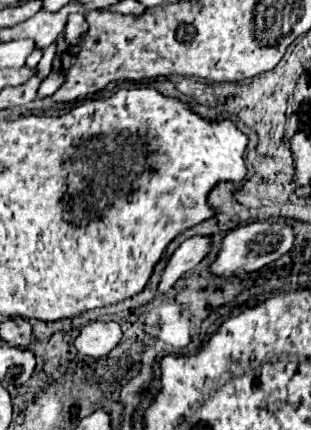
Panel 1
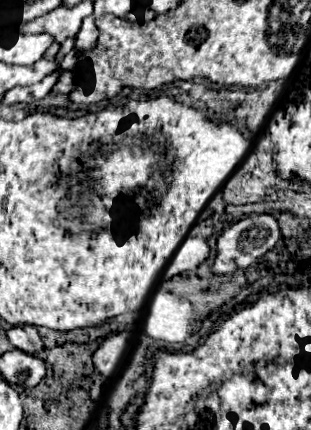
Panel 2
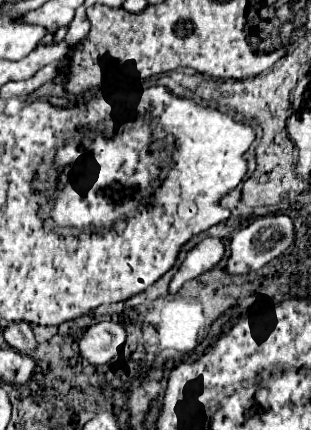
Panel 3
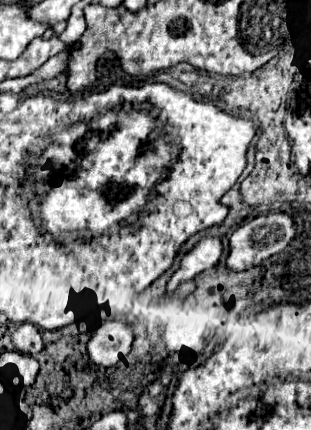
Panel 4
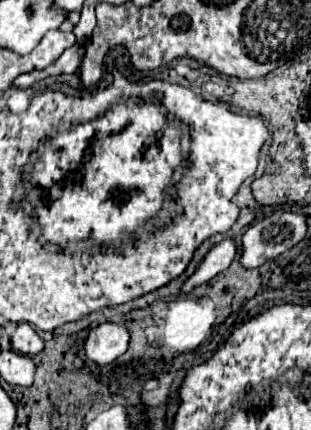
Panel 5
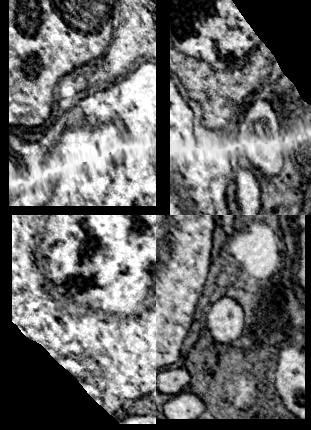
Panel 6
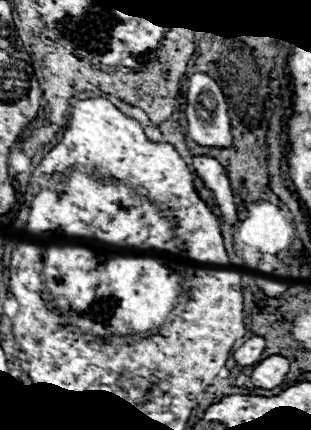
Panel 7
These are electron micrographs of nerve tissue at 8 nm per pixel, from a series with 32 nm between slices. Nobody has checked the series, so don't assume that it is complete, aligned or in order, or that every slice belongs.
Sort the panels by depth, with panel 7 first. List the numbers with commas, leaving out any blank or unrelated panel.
7, 6, 5, 4, 3, 2, 1

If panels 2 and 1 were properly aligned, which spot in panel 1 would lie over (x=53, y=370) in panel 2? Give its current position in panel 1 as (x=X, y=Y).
(x=43, y=363)

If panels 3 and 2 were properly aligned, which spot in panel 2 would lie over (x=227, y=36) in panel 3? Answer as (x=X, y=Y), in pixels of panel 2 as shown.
(x=244, y=40)

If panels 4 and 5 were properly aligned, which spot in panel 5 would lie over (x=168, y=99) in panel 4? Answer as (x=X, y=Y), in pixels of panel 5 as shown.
(x=170, y=97)

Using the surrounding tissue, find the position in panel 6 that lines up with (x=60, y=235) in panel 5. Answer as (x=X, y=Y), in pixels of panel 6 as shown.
(x=127, y=292)

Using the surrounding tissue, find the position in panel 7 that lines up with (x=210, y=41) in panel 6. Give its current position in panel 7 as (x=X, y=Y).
(x=124, y=48)

